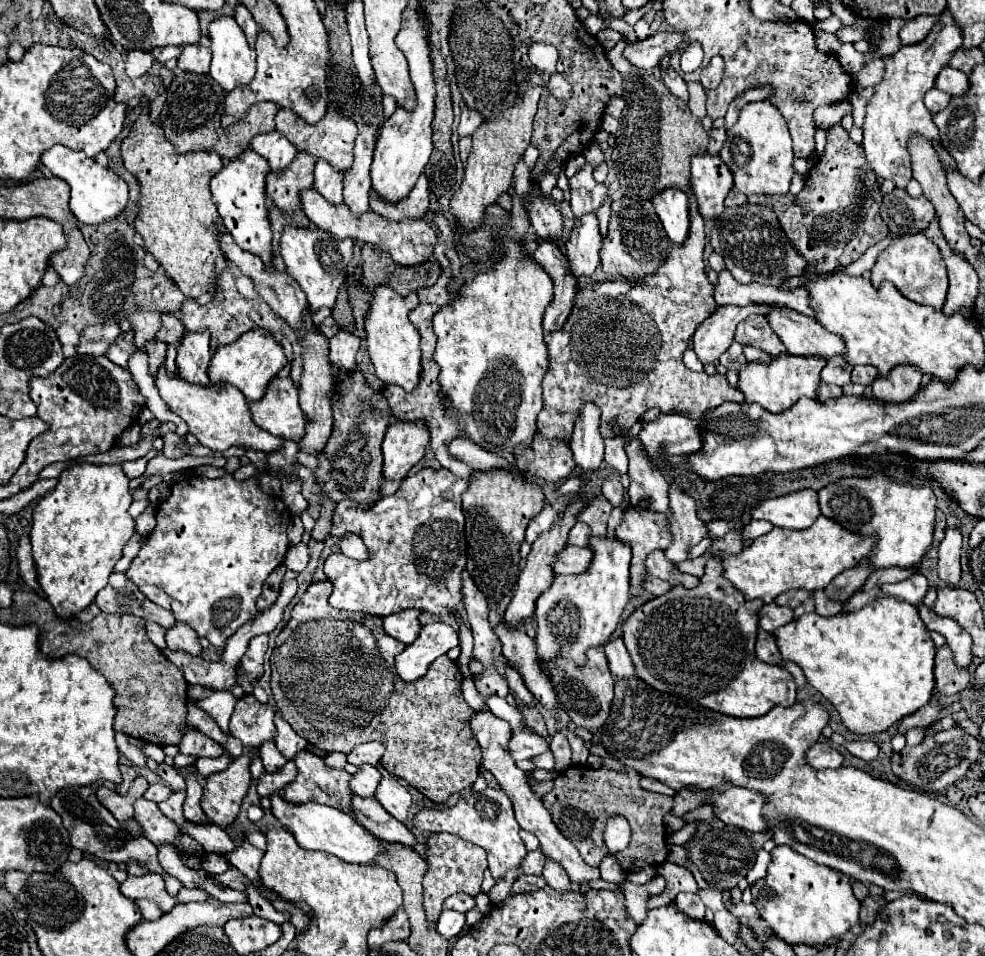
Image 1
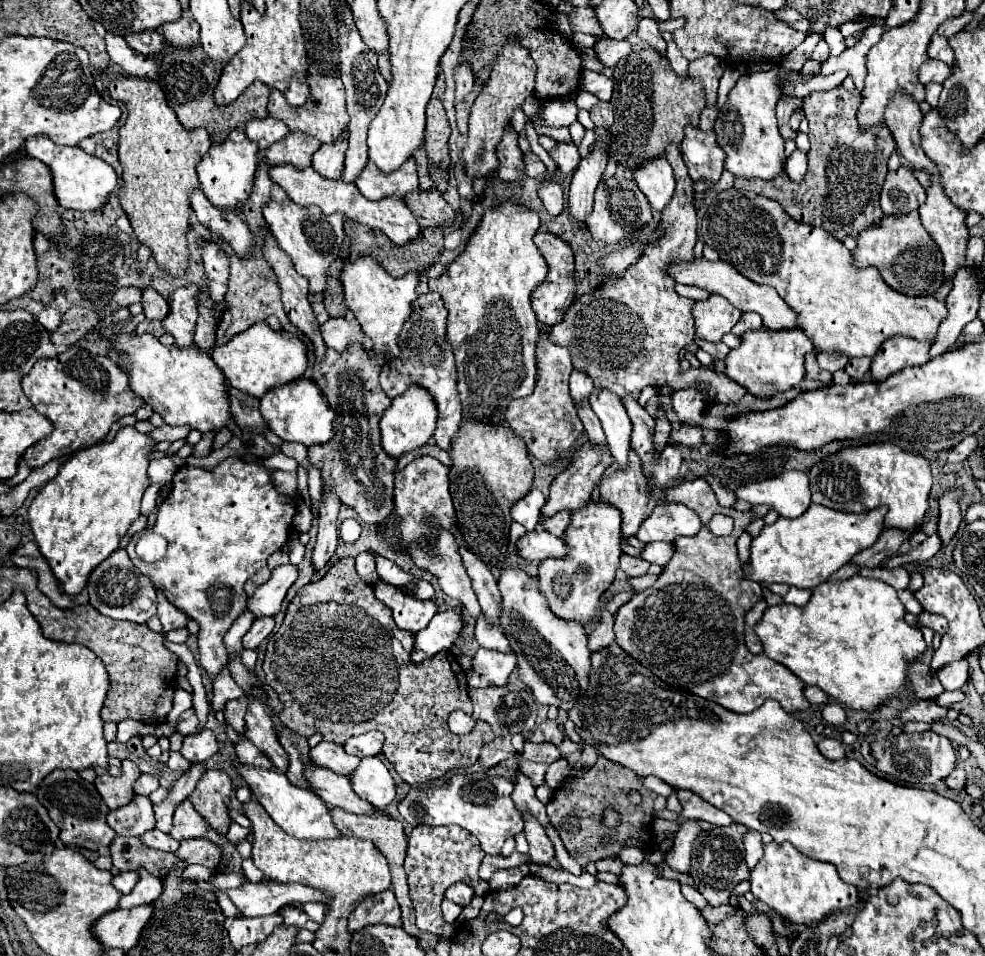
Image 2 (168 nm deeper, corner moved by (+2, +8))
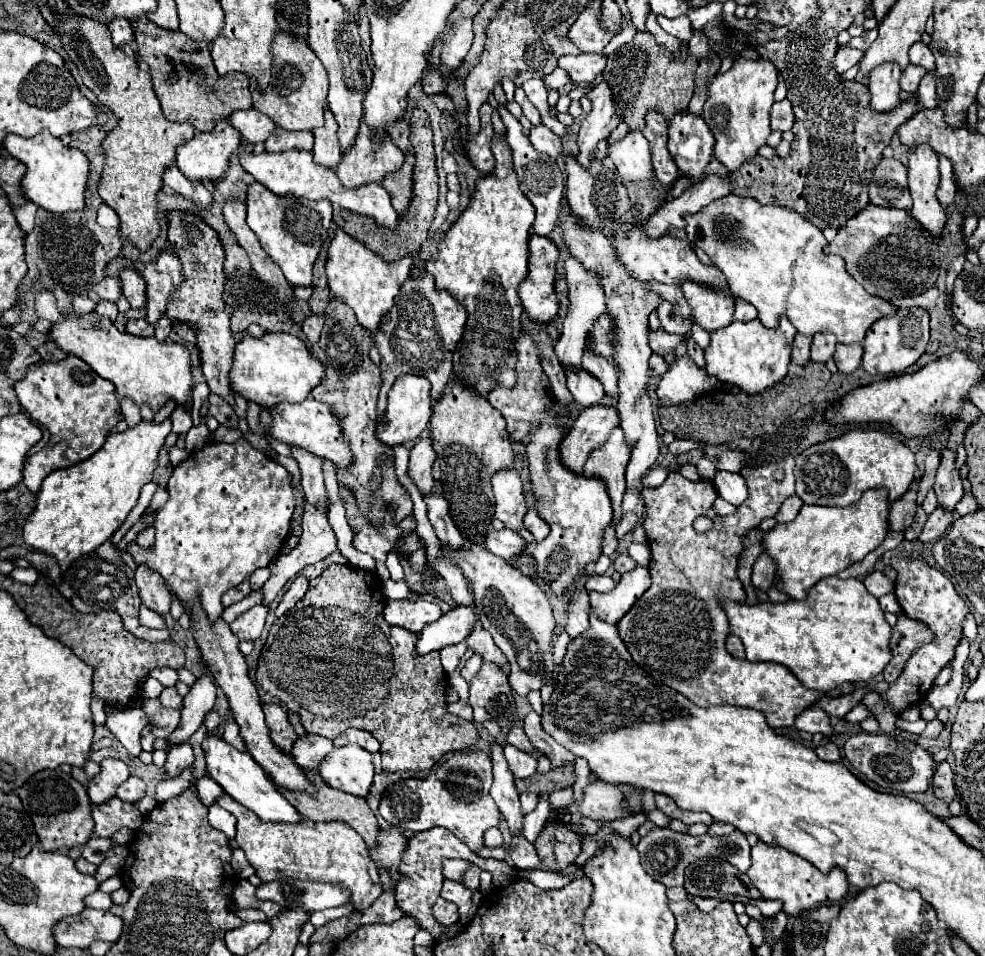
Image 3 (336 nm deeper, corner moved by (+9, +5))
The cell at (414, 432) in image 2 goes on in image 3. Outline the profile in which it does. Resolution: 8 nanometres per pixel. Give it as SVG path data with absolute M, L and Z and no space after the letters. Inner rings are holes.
M401 375L395 385L389 391L389 399L387 399L387 411L385 417L377 423L377 439L387 445L387 447L395 447L395 445L409 445L411 441L415 441L423 429L429 427L429 419L431 419L431 383L415 377L415 375Z

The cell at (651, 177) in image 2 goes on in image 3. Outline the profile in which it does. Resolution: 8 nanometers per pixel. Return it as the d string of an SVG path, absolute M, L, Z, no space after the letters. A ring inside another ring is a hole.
M627 133L619 143L609 147L609 155L625 181L653 187L655 169L649 141L643 137L643 133Z

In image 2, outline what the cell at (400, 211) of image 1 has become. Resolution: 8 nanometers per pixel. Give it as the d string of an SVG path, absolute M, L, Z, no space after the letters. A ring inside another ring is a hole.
M410 158L408 162L404 162L404 166L400 166L400 170L394 170L392 174L380 174L380 170L376 170L376 164L368 160L368 166L364 166L360 178L356 178L354 184L368 200L380 200L384 196L404 198L408 192L418 188L416 162L414 158Z

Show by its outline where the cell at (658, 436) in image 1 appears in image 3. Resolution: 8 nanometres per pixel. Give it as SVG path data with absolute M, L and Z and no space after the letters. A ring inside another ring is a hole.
M687 355L675 359L669 371L663 375L657 397L661 405L681 405L693 401L699 393L715 387L715 379L699 369Z

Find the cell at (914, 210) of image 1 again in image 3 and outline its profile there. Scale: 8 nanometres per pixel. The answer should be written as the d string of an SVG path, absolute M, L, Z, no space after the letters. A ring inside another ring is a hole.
M897 159L879 161L869 185L869 199L879 207L895 207L909 211L913 199L907 185L907 167Z

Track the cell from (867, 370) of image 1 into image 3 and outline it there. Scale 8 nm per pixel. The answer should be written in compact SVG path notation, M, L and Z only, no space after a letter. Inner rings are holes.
M837 345L837 353L833 355L837 369L841 373L853 373L859 365L861 365L861 357L863 357L863 349L861 345Z

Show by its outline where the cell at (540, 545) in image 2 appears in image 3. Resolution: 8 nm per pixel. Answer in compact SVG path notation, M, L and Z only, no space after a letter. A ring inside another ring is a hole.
M493 527L489 529L487 533L487 539L485 539L485 547L497 555L497 557L503 557L503 559L513 559L513 557L519 557L523 553L527 553L527 541L511 531L511 529L503 529L503 531L495 531Z

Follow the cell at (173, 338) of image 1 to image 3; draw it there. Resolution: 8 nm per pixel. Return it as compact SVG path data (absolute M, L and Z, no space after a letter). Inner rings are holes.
M133 269L121 271L123 281L123 295L131 303L131 309L145 309L147 307L147 295L145 295L145 281L143 277Z

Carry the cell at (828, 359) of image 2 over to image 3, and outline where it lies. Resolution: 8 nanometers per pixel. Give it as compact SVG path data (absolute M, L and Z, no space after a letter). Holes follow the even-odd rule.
M819 333L813 337L813 351L811 351L811 361L817 363L827 363L837 347L837 339L831 333Z

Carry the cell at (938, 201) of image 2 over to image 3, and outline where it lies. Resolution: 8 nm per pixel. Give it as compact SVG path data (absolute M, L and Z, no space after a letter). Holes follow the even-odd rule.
M921 145L921 149L913 149L909 153L907 169L909 191L913 197L911 217L917 219L933 237L941 237L947 223L947 211L937 199L939 157Z

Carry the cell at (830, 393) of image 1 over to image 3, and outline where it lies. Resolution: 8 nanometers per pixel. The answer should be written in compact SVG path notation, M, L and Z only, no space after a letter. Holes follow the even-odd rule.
M795 335L795 343L793 343L793 363L797 367L805 367L811 361L811 337L805 335Z

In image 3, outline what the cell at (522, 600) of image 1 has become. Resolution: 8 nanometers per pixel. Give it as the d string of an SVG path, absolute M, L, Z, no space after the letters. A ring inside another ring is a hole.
M597 405L593 409L583 409L561 441L561 463L575 475L583 475L583 467L593 449L605 445L617 425L619 417L613 407Z

